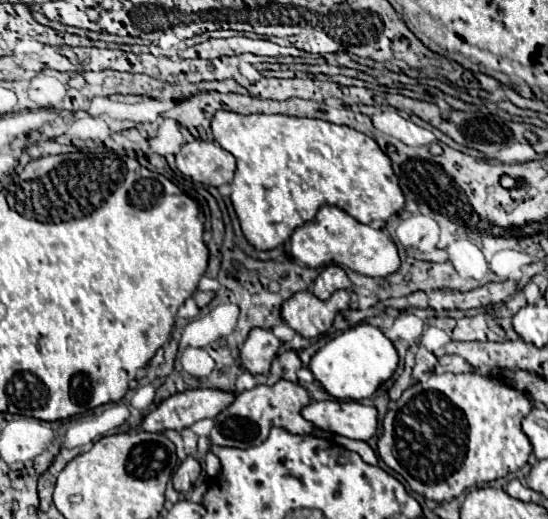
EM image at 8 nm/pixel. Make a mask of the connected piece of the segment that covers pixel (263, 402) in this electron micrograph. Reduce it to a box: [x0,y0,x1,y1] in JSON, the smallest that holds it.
[211,380,313,448]

